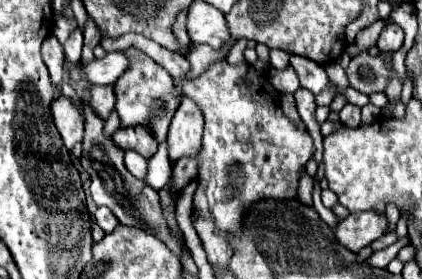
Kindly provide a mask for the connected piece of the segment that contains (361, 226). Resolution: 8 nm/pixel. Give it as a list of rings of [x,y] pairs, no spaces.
[[[366,210],[366,212],[348,214],[348,218],[344,218],[338,224],[336,236],[338,240],[342,240],[346,248],[350,248],[352,252],[358,252],[360,248],[378,240],[386,230],[388,230],[386,214]]]

